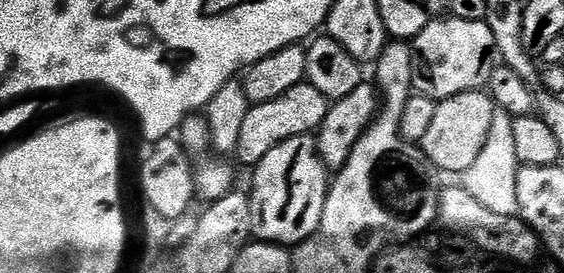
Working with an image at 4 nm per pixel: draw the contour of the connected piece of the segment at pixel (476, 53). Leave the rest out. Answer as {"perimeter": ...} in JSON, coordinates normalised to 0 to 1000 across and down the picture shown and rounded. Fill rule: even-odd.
{"perimeter":[[[778,59],[730,147],[732,326],[771,366],[853,330],[867,304],[879,238],[879,132],[862,77]]]}

